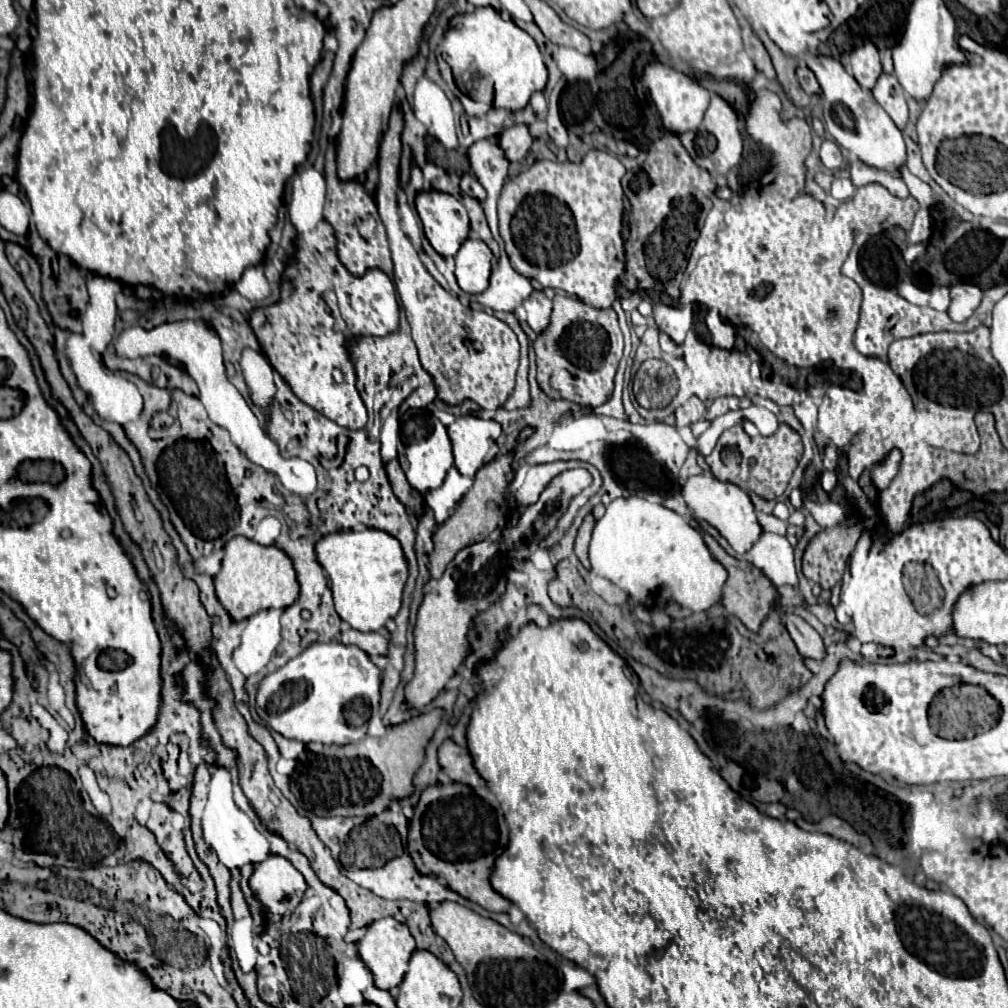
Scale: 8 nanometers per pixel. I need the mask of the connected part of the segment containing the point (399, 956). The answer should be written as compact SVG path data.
M394 917L374 921L370 925L370 929L366 931L366 935L358 941L360 959L372 971L376 987L378 989L388 989L388 991L396 989L404 981L404 975L408 973L408 961L410 961L414 951L416 951L416 939L412 937L408 925L396 921Z

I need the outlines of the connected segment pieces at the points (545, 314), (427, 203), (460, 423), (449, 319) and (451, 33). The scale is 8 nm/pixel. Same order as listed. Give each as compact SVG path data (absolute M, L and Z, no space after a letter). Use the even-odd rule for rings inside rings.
M536 291L532 293L532 297L524 303L526 313L528 313L528 325L530 329L540 335L542 331L546 331L546 327L550 325L550 315L552 315L552 301L542 293Z
M422 191L416 197L416 211L430 245L442 257L454 257L470 233L466 207L452 195Z
M462 415L456 419L454 425L448 427L448 435L454 451L454 465L462 475L474 477L478 469L484 465L488 451L496 443L492 439L494 425L496 423L492 419Z
M394 109L390 127L384 135L378 157L378 187L376 205L382 223L386 225L392 261L394 283L398 287L402 305L406 309L408 323L412 327L412 339L418 347L424 369L434 377L438 397L448 405L458 405L466 399L476 401L488 415L498 411L514 391L519 366L520 346L514 331L494 315L462 307L458 297L450 295L422 265L414 245L406 237L398 217L396 183L400 163L400 133L402 111ZM456 385L456 387L452 387Z
M478 7L474 13L456 15L450 21L442 41L442 49L446 49L448 59L456 59L458 51L452 53L450 49L460 49L460 47L468 49L468 53L474 49L478 53L476 57L482 57L482 53L486 53L484 63L488 67L492 85L496 87L494 105L500 109L506 109L506 111L524 109L532 93L542 91L546 87L548 69L544 65L544 59L540 55L536 41L526 31L522 31L514 21L504 21L500 13L492 7Z

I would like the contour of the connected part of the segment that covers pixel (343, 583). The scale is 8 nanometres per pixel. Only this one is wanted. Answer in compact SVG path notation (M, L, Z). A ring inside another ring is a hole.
M380 529L338 531L316 543L318 561L328 573L336 613L358 631L380 631L402 607L402 593L408 581L408 559L396 537Z

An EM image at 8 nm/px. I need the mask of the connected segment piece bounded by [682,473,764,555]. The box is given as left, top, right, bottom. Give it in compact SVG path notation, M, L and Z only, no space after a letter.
M702 473L702 475L690 477L682 487L682 497L686 499L686 505L692 509L692 513L698 519L704 519L712 527L716 527L720 531L720 535L732 545L732 549L738 555L748 553L752 549L752 545L760 539L762 531L764 531L762 525L758 523L756 509L754 509L754 503L750 501L748 493L742 491L734 483L718 481L712 473Z

